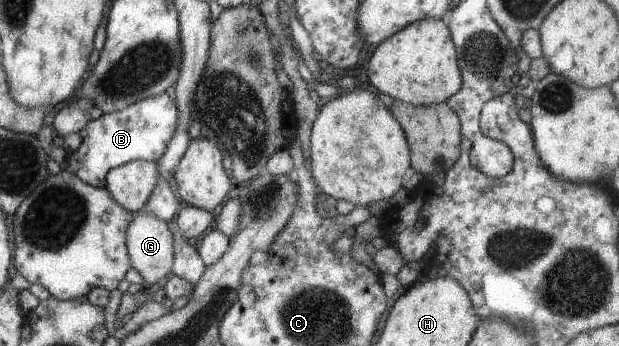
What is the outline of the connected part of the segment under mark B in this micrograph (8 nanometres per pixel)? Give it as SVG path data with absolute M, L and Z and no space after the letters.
M166 91L133 102L119 111L102 113L77 132L80 146L65 154L67 170L90 186L104 187L105 174L114 167L134 159L156 162L164 152L167 140L174 134L177 116L175 102Z

